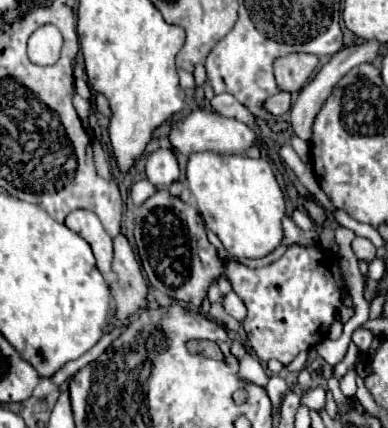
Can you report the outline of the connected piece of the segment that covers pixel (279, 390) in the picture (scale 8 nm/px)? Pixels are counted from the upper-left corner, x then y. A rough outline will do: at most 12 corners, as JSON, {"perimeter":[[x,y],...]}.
{"perimeter":[[278,374],[266,384],[274,408],[286,394],[286,382]]}

